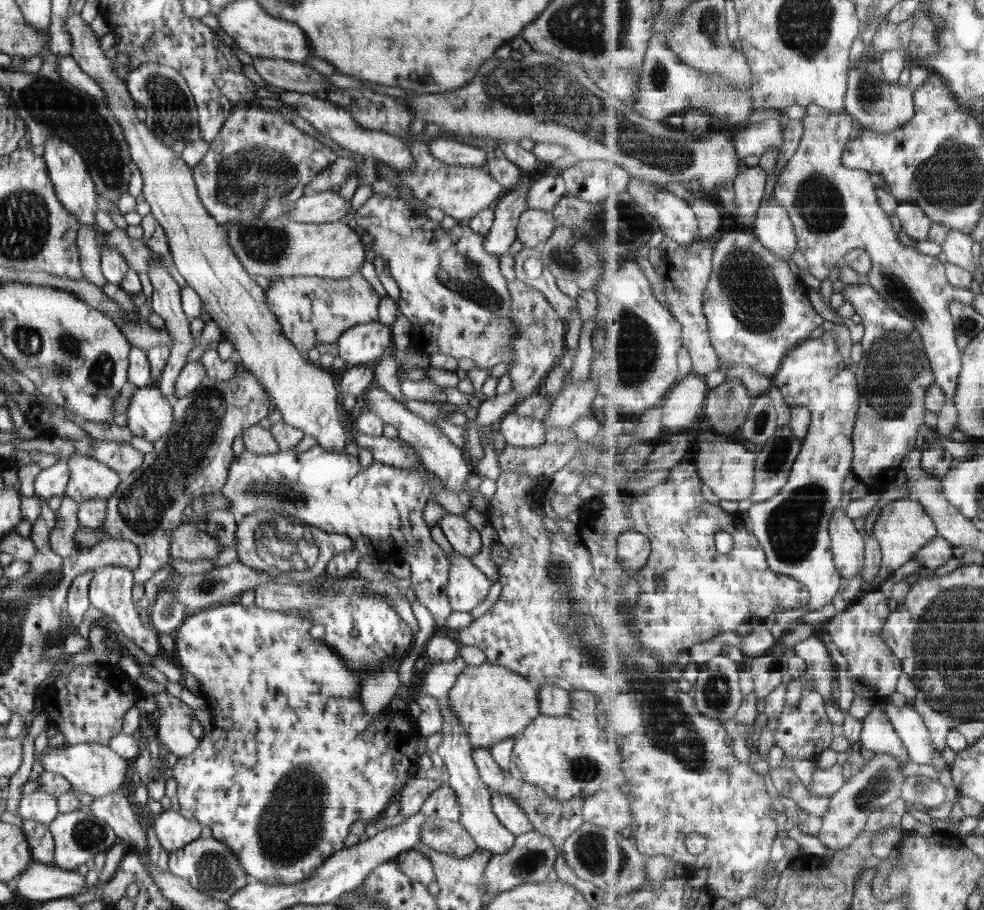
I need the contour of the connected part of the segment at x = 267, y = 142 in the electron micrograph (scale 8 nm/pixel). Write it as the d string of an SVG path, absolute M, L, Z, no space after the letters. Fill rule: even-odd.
M242 106L231 111L218 137L209 146L204 159L192 169L193 180L204 209L218 224L224 226L236 221L249 223L256 218L266 222L286 218L296 200L309 191L314 176L337 160L336 152L298 130L279 113L264 109L246 110ZM286 192L287 198L268 201L268 198Z

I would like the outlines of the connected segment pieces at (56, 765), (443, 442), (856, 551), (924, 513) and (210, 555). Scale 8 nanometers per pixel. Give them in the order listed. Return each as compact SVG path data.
M79 743L76 746L68 746L68 748L47 747L40 752L38 762L42 764L44 771L59 774L69 780L76 792L79 791L93 797L101 797L115 790L121 790L122 783L126 780L126 768L131 765L131 762L113 752L110 746L90 743Z
M375 378L369 384L367 396L362 396L364 399L365 409L374 412L386 424L391 424L398 429L399 438L409 442L415 451L419 454L423 466L435 475L438 475L439 481L445 486L443 490L452 490L462 492L463 482L468 474L473 472L473 467L464 456L461 448L458 448L446 434L442 434L442 430L430 422L426 422L420 415L410 412L406 408L405 403L396 401L392 395L384 391L378 384L378 379Z
M837 508L831 520L833 549L840 570L846 578L865 574L867 563L867 536L864 536L847 508Z
M909 497L890 501L881 511L877 518L874 534L880 539L885 561L882 564L881 575L876 580L866 582L864 593L879 590L879 587L888 579L892 578L898 568L908 564L910 560L917 558L917 554L928 546L934 539L941 535L939 526L934 520L932 513L927 511L922 501Z
M181 522L171 534L170 543L170 556L171 558L180 558L188 562L200 560L216 560L218 553L223 550L220 541L217 541L215 536L207 533L206 530L198 529L198 524L194 522Z

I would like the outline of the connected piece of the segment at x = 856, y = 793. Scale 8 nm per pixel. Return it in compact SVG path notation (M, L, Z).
M890 753L876 754L862 773L849 779L844 788L832 797L831 810L823 816L825 823L818 834L822 842L837 851L852 846L867 829L873 812L903 798L904 783L909 778L902 772L906 764L909 763Z

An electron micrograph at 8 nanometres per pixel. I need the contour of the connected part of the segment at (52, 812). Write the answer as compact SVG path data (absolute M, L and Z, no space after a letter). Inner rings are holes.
M42 790L23 795L18 804L18 814L24 820L49 825L58 813L57 798Z

